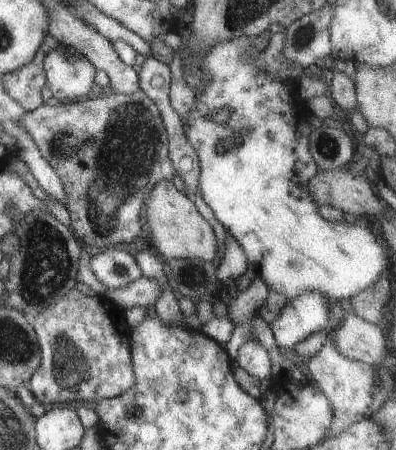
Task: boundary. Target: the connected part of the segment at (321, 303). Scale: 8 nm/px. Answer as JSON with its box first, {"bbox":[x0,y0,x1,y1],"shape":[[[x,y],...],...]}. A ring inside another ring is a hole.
{"bbox":[270,292,331,350],"shape":[[[303,292],[288,299],[270,325],[276,346],[289,350],[309,334],[321,328],[328,330],[331,323],[327,314],[329,302],[323,293]]]}

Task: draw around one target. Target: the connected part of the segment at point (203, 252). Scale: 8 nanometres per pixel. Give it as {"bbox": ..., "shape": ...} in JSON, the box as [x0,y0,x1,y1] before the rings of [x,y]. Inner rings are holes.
{"bbox":[142,180,217,262],"shape":[[[159,180],[145,198],[142,207],[151,235],[151,247],[163,257],[199,259],[211,262],[217,254],[217,238],[213,228],[197,212],[192,198],[183,193],[170,180]]]}

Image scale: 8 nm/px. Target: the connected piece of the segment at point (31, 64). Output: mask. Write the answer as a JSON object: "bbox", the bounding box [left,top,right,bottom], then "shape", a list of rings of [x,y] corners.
{"bbox":[2,33,58,111],"shape":[[[46,33],[39,48],[35,50],[33,58],[27,64],[2,75],[2,83],[7,96],[13,99],[24,111],[31,111],[43,103],[41,100],[41,88],[45,84],[43,58],[49,50],[56,47],[58,47],[57,40]]]}

